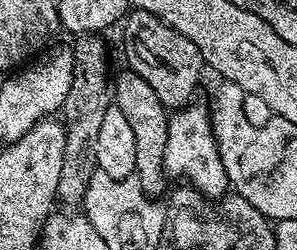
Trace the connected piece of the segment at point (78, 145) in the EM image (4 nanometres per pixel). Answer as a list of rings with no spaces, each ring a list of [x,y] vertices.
[[[86,34],[72,44],[73,75],[71,86],[61,108],[61,120],[66,131],[65,146],[61,159],[61,174],[58,176],[57,199],[66,208],[78,208],[84,199],[88,183],[97,170],[96,147],[105,111],[111,107],[109,77],[107,81],[107,47],[103,37]]]

